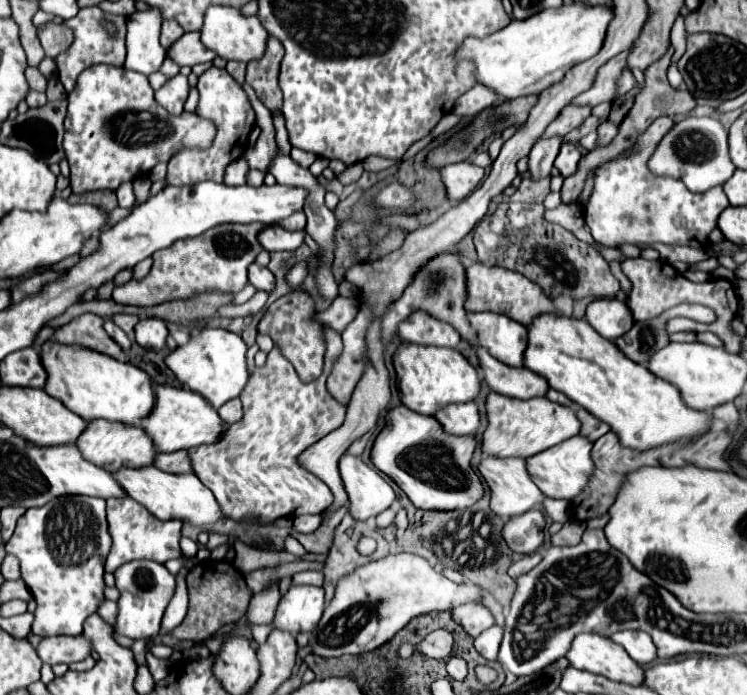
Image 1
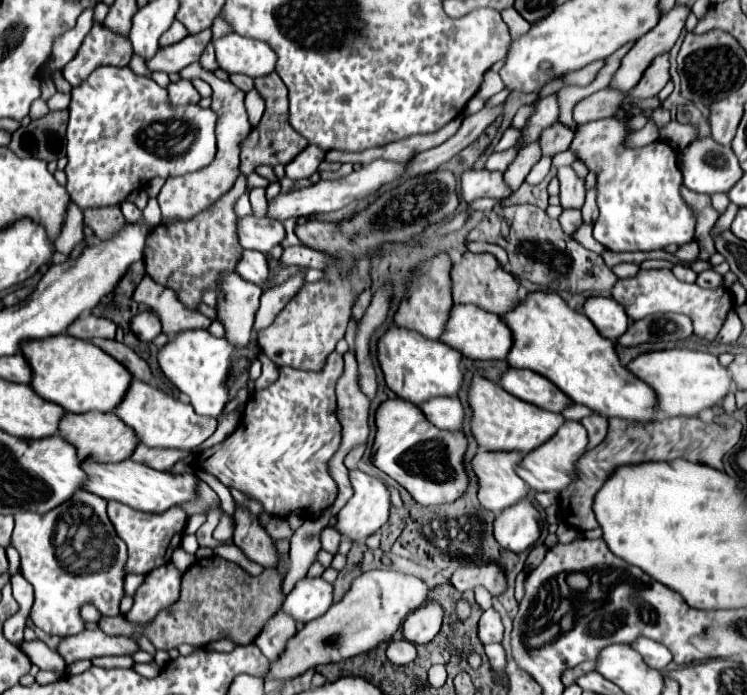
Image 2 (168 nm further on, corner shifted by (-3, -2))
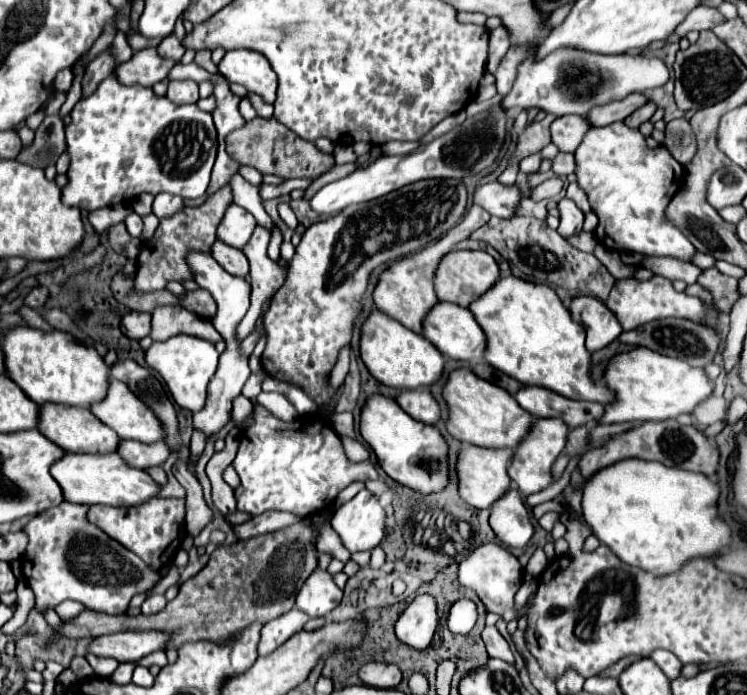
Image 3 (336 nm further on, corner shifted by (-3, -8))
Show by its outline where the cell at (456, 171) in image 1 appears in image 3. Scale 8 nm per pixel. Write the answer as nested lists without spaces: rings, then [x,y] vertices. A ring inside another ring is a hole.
[[[498,181],[480,185],[474,193],[474,203],[482,205],[490,215],[496,215],[500,219],[508,219],[516,215],[516,209],[522,201],[522,191],[516,185],[502,185]]]

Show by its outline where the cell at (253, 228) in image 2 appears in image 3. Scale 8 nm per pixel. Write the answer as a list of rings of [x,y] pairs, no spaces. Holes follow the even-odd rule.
[[[232,203],[224,213],[224,221],[220,221],[216,229],[216,237],[236,249],[242,249],[242,245],[250,239],[254,227],[256,219],[252,217],[252,213]]]

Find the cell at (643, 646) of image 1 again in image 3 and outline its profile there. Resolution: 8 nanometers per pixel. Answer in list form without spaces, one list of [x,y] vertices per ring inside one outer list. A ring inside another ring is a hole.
[[[656,649],[656,651],[650,655],[650,659],[654,659],[654,663],[656,663],[670,679],[680,677],[682,663],[680,663],[680,659],[678,659],[674,653],[664,651],[664,649]]]

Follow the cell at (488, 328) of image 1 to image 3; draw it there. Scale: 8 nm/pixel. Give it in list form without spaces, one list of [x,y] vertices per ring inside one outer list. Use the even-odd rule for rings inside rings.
[[[438,301],[436,309],[424,317],[424,337],[446,357],[446,359],[456,359],[456,361],[472,361],[472,359],[482,359],[486,351],[486,337],[480,325],[476,323],[474,315],[458,305]]]

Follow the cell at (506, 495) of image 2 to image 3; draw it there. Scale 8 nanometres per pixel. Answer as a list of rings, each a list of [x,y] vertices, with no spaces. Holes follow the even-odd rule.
[[[462,443],[458,451],[458,461],[456,461],[460,497],[476,509],[490,509],[492,503],[510,489],[512,481],[506,469],[508,469],[512,455],[514,455],[514,449],[480,449],[476,445]]]

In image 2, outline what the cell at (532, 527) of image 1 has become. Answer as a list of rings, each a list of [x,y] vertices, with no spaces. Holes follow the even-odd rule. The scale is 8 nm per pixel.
[[[520,501],[516,507],[508,507],[494,521],[496,541],[514,553],[530,549],[540,537],[538,509],[530,501]]]

